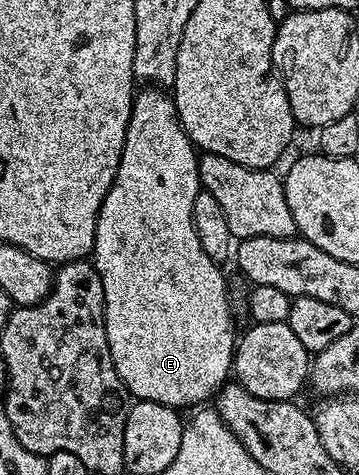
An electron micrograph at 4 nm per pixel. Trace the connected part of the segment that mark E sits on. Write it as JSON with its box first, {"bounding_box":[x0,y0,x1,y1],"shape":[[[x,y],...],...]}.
{"bounding_box":[91,85,235,409],"shape":[[[149,85],[141,90],[138,90],[136,94],[134,94],[133,108],[131,109],[129,124],[125,130],[125,144],[123,145],[123,153],[121,154],[121,160],[119,161],[117,176],[111,185],[111,189],[107,193],[107,197],[103,201],[101,212],[97,218],[97,228],[95,229],[95,241],[93,242],[93,250],[91,252],[91,262],[93,264],[93,268],[95,268],[95,270],[99,273],[99,277],[103,281],[103,297],[105,298],[105,328],[107,329],[107,345],[111,349],[111,361],[113,362],[113,368],[119,373],[121,380],[125,382],[125,388],[129,391],[130,396],[132,396],[132,398],[137,401],[146,399],[147,401],[155,401],[159,405],[167,405],[168,407],[176,407],[178,409],[184,409],[184,407],[193,406],[193,408],[196,408],[198,405],[201,405],[196,405],[196,403],[201,403],[204,401],[204,399],[212,400],[214,396],[216,396],[217,392],[225,386],[233,370],[235,331],[233,335],[233,311],[231,308],[229,308],[229,287],[227,284],[225,284],[225,275],[223,272],[221,272],[222,268],[215,261],[211,261],[211,257],[207,257],[207,253],[203,253],[203,249],[199,245],[199,237],[195,233],[195,229],[192,226],[193,218],[191,217],[191,209],[195,209],[195,197],[197,196],[198,191],[202,190],[199,169],[197,168],[197,160],[199,155],[195,150],[192,141],[190,141],[187,137],[187,133],[183,128],[181,128],[181,122],[177,116],[175,105],[173,104],[173,96],[168,90],[162,89],[157,85]]]}

